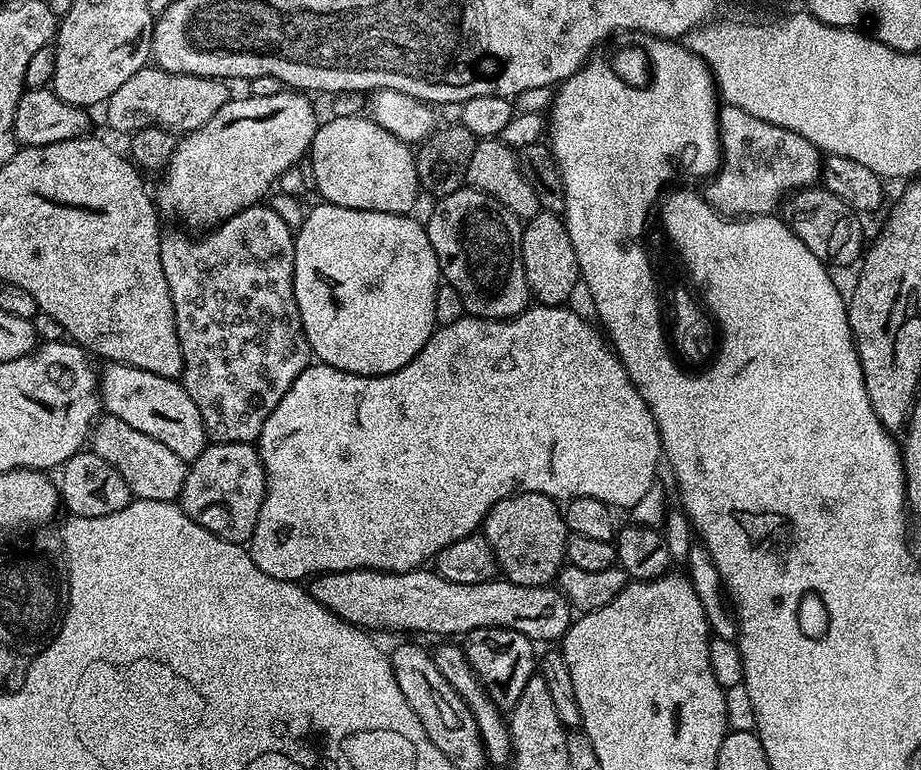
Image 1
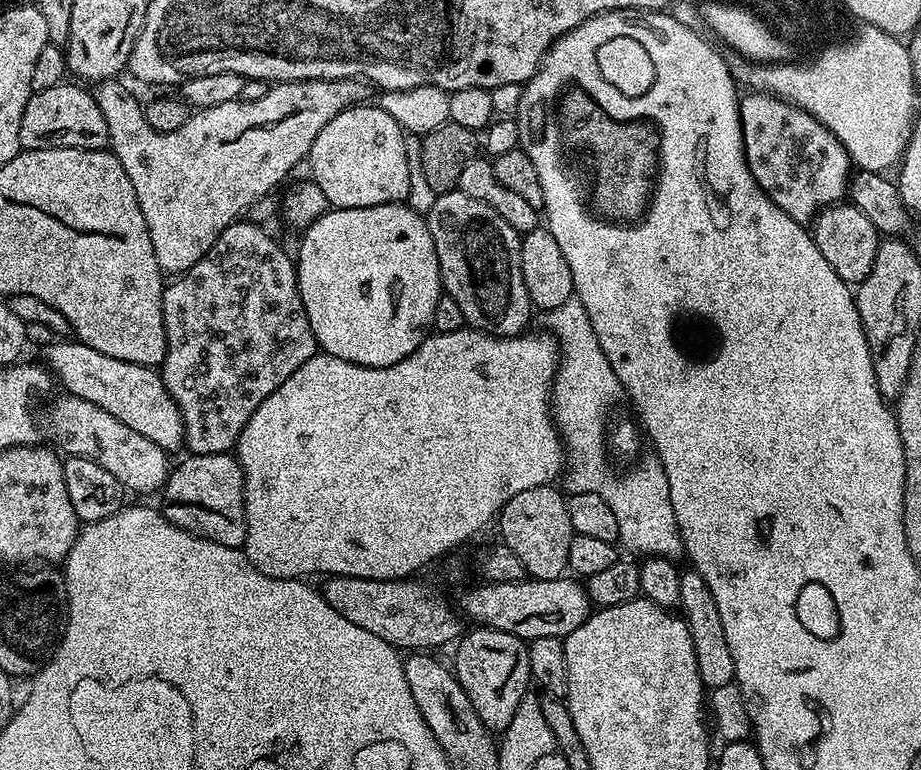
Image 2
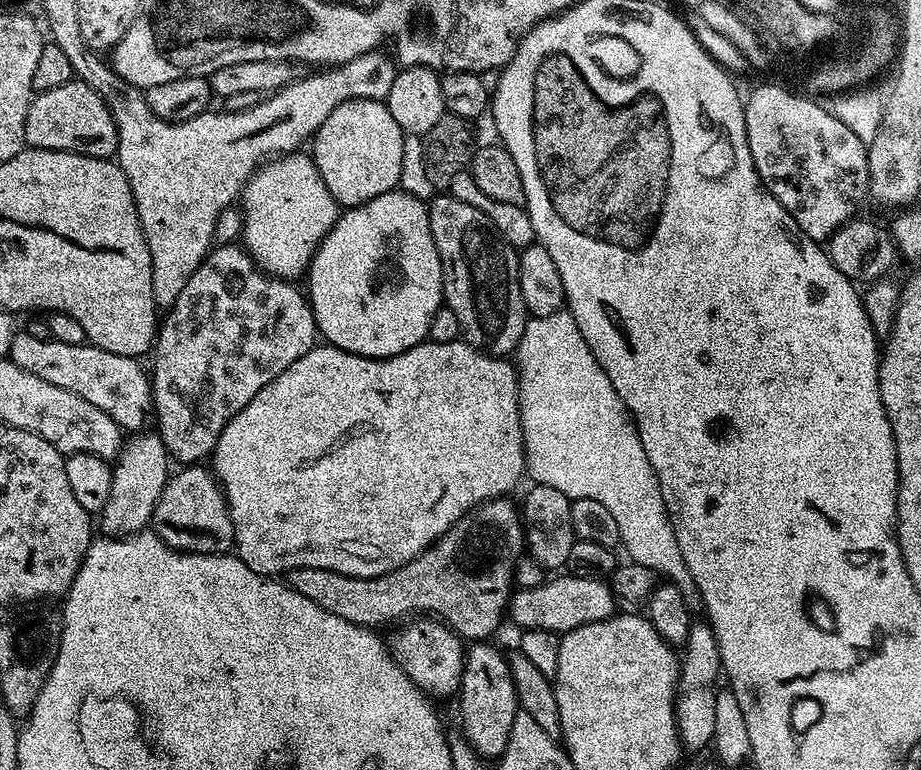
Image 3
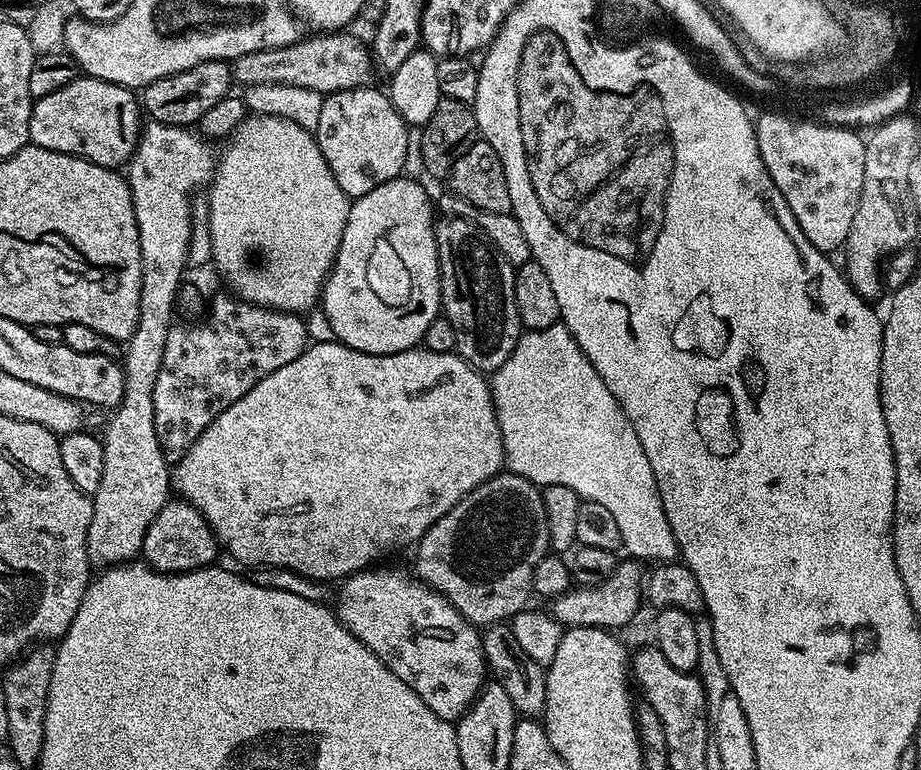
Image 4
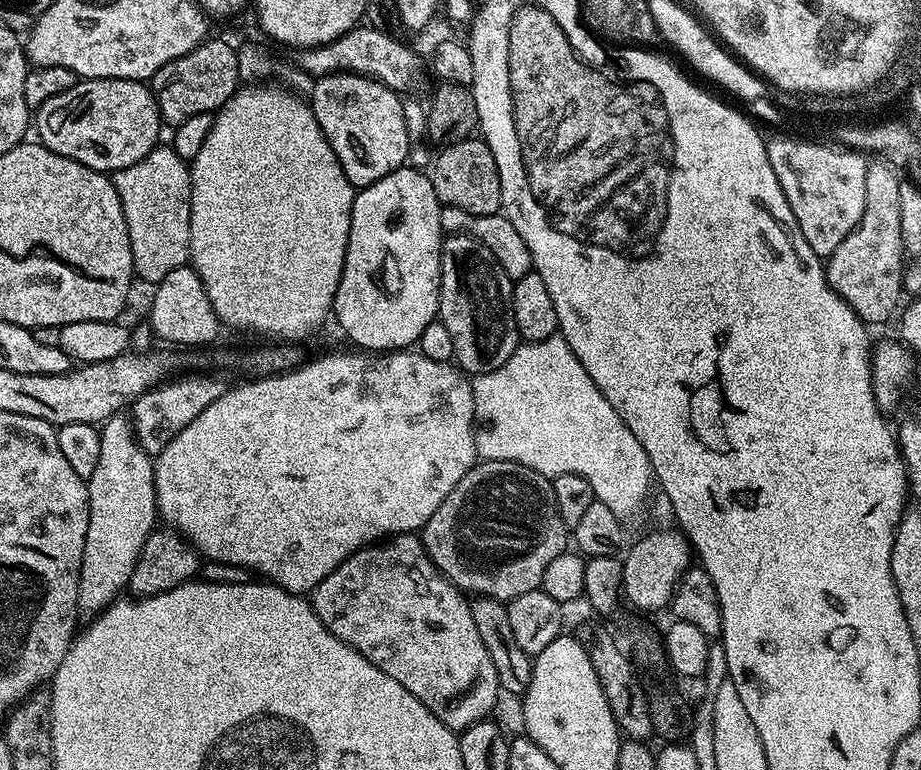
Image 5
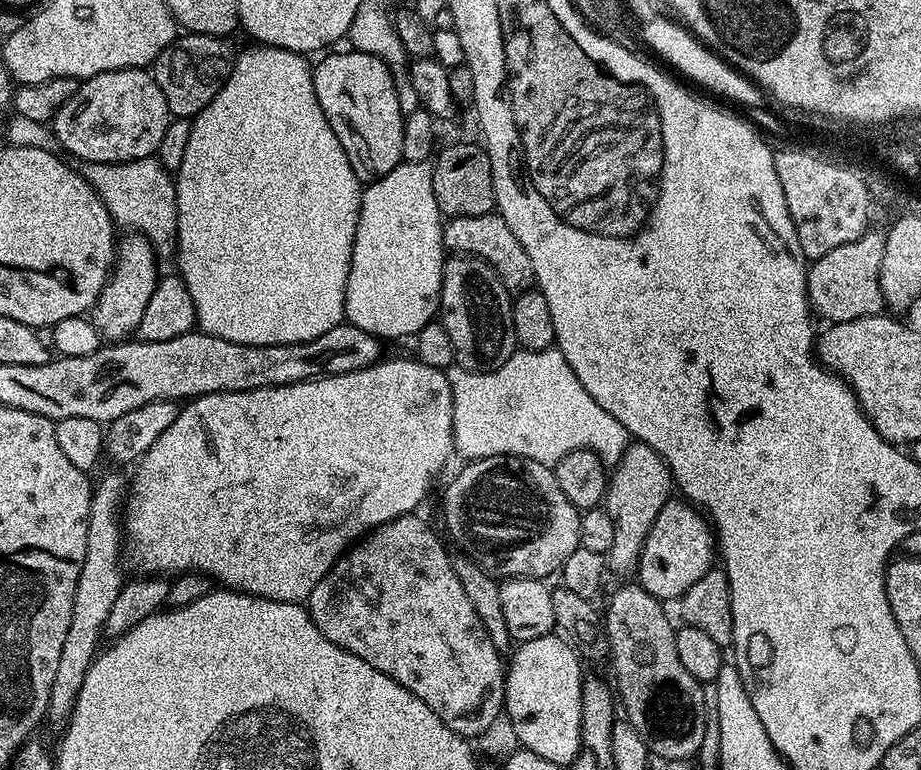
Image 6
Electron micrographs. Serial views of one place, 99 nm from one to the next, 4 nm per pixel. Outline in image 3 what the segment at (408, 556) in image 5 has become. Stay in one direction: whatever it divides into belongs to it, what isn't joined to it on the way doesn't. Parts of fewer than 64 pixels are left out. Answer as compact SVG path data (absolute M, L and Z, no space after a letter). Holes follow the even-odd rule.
M412 618L401 623L396 630L392 637L387 637L386 643L402 671L425 694L431 694L433 697L455 697L460 690L460 679L464 669L465 641L439 618Z

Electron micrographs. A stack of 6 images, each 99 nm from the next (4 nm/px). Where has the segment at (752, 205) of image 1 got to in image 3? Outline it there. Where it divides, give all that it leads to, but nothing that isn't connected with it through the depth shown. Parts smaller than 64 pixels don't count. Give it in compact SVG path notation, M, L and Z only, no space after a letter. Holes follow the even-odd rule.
M760 84L743 101L746 122L746 142L754 158L754 166L766 190L798 222L802 234L817 242L826 242L841 226L857 215L856 212L868 192L868 149L866 141L858 138L846 122L836 117L835 112L815 104L813 97L799 96L780 84Z

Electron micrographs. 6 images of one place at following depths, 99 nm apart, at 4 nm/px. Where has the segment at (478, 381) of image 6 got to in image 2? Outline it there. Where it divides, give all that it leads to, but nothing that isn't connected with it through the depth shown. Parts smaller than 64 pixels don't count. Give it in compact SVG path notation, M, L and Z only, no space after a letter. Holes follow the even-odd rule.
M570 299L566 302L562 302L562 306L554 306L547 309L543 313L545 329L550 330L551 335L554 337L559 349L560 349L560 362L556 370L556 376L552 379L552 398L550 401L550 407L552 410L552 419L562 437L563 443L566 445L566 477L568 476L568 488L569 493L574 492L593 492L598 494L602 498L606 498L606 502L610 505L610 510L614 510L614 518L618 518L618 530L620 531L619 543L625 544L632 552L641 552L641 557L647 558L649 556L659 556L662 560L670 560L673 562L679 561L684 556L684 543L680 537L680 531L678 530L678 522L674 518L674 506L670 506L670 482L666 482L666 470L662 466L662 462L655 458L649 458L641 462L637 468L629 470L625 476L615 476L614 473L608 469L608 452L604 449L604 442L606 446L606 430L604 434L604 423L608 420L608 415L612 412L612 407L615 406L619 400L622 400L622 389L618 382L618 374L614 374L614 366L610 366L610 358L606 358L606 354L602 350L602 346L598 342L598 334L594 334L594 325L590 322L590 314L586 314L586 306L582 306L582 302L578 299Z

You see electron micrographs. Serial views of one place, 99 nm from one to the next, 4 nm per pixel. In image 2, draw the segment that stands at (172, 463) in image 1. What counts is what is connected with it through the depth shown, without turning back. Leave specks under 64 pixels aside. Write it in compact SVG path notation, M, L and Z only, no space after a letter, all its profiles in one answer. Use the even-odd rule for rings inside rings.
M64 394L61 397L52 408L52 436L56 439L55 447L65 457L81 456L90 458L90 462L98 462L98 466L110 470L129 493L159 493L163 489L170 471L169 453L154 446L150 438L118 422L114 414L106 414L102 406L94 406L94 402L86 402L77 396Z

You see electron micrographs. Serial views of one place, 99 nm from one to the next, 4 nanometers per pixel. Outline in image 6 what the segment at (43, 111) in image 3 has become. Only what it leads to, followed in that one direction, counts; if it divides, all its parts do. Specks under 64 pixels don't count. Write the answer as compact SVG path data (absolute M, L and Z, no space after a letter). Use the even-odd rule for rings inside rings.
M119 68L83 81L74 98L60 107L50 127L57 145L64 147L69 157L77 156L78 161L89 164L124 163L156 154L169 121L166 94L158 90L151 71Z

